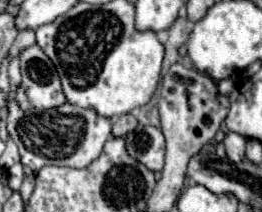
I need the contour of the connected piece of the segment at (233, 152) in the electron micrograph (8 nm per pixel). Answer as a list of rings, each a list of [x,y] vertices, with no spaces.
[[[227,133],[223,139],[223,145],[227,149],[227,157],[235,163],[239,163],[245,157],[245,137],[239,133]]]

